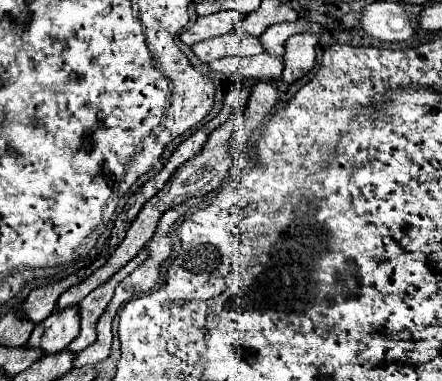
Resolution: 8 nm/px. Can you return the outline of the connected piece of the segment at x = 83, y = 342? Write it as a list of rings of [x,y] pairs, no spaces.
[[[143,249],[135,259],[131,259],[125,267],[121,267],[105,285],[101,285],[101,287],[97,287],[95,291],[91,291],[91,293],[79,303],[79,307],[81,307],[81,333],[79,333],[79,337],[77,337],[75,341],[69,343],[67,349],[79,353],[79,351],[83,351],[85,347],[89,347],[89,345],[95,341],[95,337],[97,337],[97,333],[95,333],[97,321],[99,321],[101,313],[105,311],[107,303],[111,301],[115,287],[117,287],[117,285],[121,283],[121,279],[125,279],[133,269],[137,269],[137,265],[143,263],[145,257],[147,257],[147,251]]]

